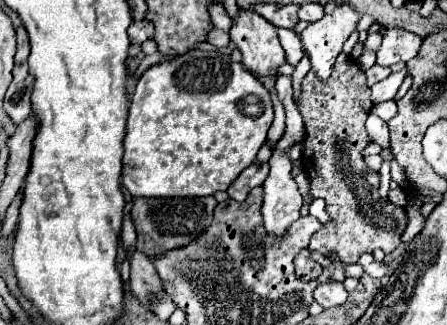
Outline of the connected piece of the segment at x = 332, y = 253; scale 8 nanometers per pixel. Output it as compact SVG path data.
M341 53L337 57L335 69L327 81L321 81L315 71L309 71L307 77L301 83L301 103L299 111L305 123L305 153L301 157L301 165L311 181L311 195L317 199L325 199L325 209L331 215L331 223L323 225L313 237L311 237L311 251L319 251L325 257L333 257L343 263L357 263L357 259L363 253L373 253L373 249L381 247L385 253L391 253L401 243L401 233L407 227L407 213L403 207L393 205L387 199L381 199L379 195L379 173L371 171L363 161L363 149L371 143L367 131L365 131L365 119L373 107L367 87L367 77L357 65L355 59Z

